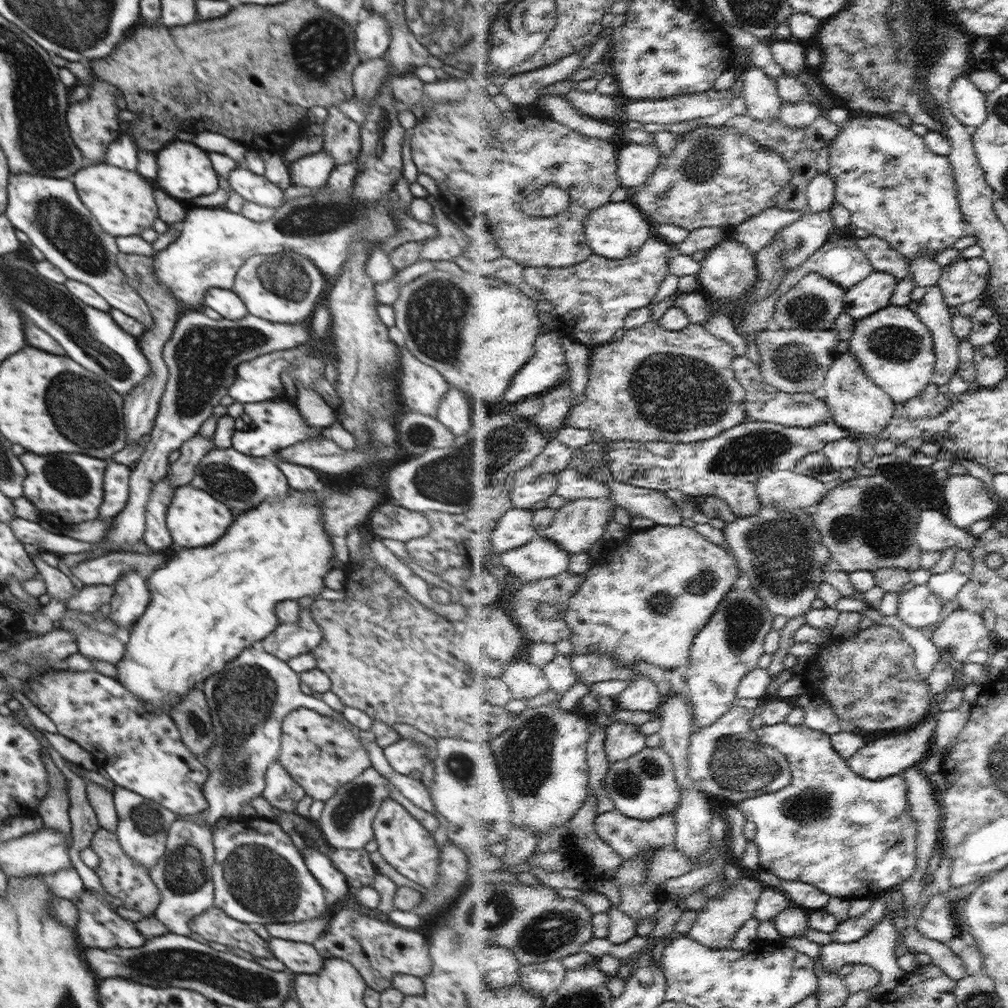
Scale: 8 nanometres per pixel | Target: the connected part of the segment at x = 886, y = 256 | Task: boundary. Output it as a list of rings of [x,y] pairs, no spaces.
[[[870,234],[869,237],[857,239],[857,244],[868,254],[876,271],[891,272],[900,280],[910,275],[911,258],[902,255],[889,240]]]

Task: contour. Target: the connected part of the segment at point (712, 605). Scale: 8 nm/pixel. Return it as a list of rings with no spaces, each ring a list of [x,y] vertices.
[[[657,525],[648,530],[636,530],[631,536],[631,540],[626,542],[626,544],[610,544],[604,550],[603,556],[609,562],[606,565],[595,564],[585,574],[586,582],[584,582],[584,586],[570,600],[570,610],[566,614],[566,619],[568,619],[570,627],[574,630],[575,636],[571,639],[571,642],[575,646],[575,654],[589,654],[592,651],[604,651],[606,653],[606,651],[610,651],[610,653],[616,653],[624,665],[634,667],[634,669],[636,669],[638,661],[644,660],[649,664],[655,664],[664,669],[684,670],[693,656],[693,646],[697,641],[697,637],[706,629],[706,626],[709,626],[712,617],[718,612],[722,602],[724,602],[724,598],[727,598],[728,594],[734,590],[734,586],[736,586],[736,582],[742,574],[738,560],[733,553],[728,552],[728,548],[708,540],[702,532],[698,532],[696,528],[691,528],[690,526]]]

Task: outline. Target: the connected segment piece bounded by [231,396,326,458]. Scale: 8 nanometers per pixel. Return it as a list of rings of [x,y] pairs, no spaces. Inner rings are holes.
[[[286,396],[272,401],[244,403],[243,405],[244,412],[250,416],[255,428],[246,427],[235,430],[231,441],[232,448],[245,455],[270,458],[270,452],[285,449],[287,446],[292,446],[294,442],[316,437],[316,435],[324,433],[324,429],[326,429],[310,428],[306,424],[306,420],[302,418],[298,406]]]

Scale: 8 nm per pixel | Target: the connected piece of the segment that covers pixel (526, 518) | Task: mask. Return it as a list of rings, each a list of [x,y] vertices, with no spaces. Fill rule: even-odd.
[[[515,507],[509,510],[493,535],[495,557],[534,541],[540,534],[535,528],[534,516],[535,511],[531,509]]]

